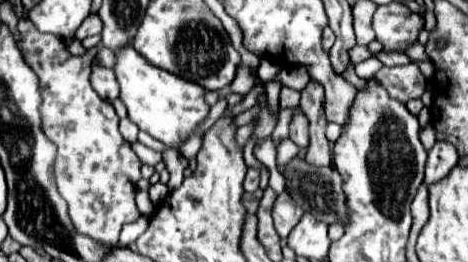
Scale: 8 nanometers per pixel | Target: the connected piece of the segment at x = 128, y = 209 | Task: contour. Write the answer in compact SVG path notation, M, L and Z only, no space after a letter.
M28 18L18 22L18 30L22 34L24 60L40 78L42 130L58 146L58 192L68 202L70 218L80 234L116 246L122 224L134 222L140 216L134 194L136 182L142 176L142 162L118 132L114 106L102 100L90 86L96 50L92 48L84 56L72 56L62 38L34 30Z

